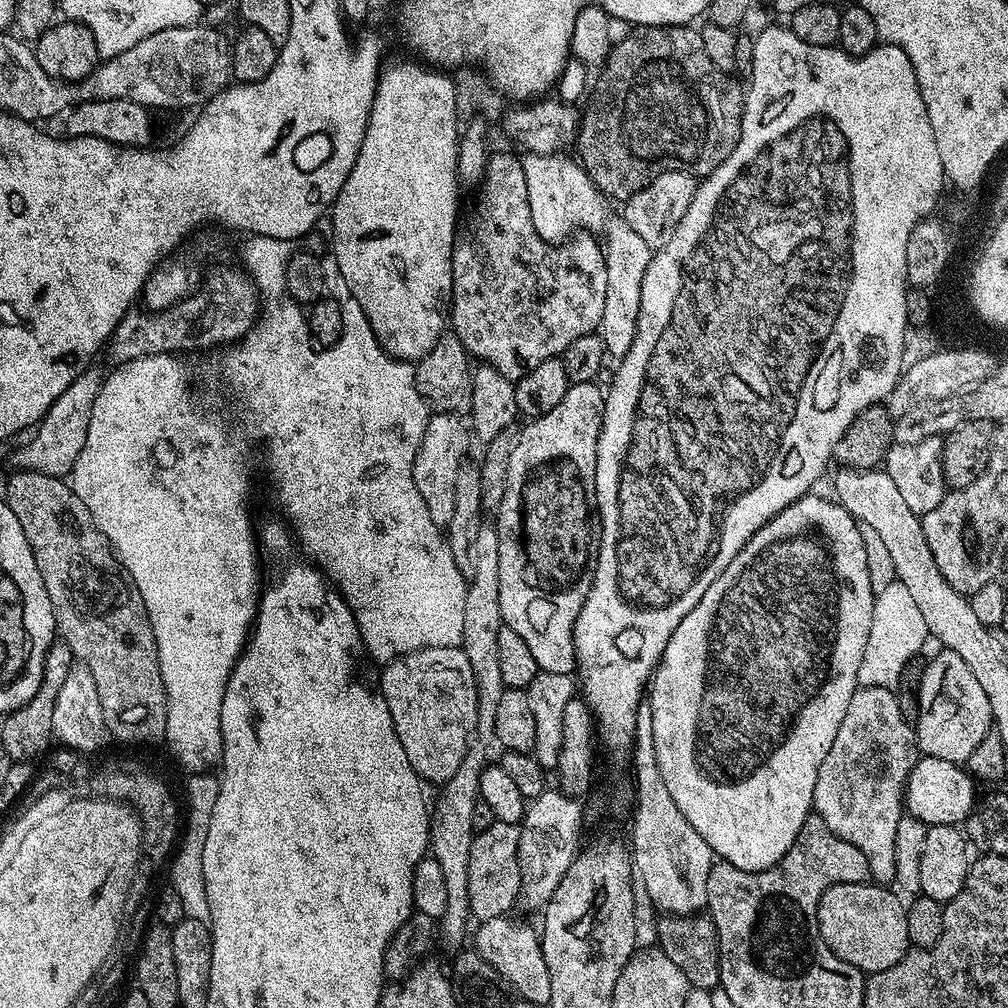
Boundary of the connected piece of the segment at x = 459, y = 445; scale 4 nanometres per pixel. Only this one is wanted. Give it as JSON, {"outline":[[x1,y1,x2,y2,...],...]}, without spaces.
{"outline":[[436,412,429,415,426,434,422,434,422,442,414,458,414,486,418,486,418,494,422,494,422,502,426,502,426,510,430,510,430,518,441,526,450,522,454,515,454,478,458,478,458,466,465,463,470,441,470,428,464,424,459,415,450,412]]}

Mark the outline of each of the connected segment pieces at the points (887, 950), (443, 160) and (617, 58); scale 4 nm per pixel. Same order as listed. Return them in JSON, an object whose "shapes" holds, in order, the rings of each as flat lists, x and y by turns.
{"shapes":[[[875,882,835,884,818,902,818,930,828,949,842,962,871,974,890,970,910,950,905,901,891,887]],[[412,60,387,65,381,71,354,170,342,182,330,220,332,216,332,256,349,294,360,307,359,315,370,322,378,342,393,358,418,362,446,328,446,305,452,295,452,247,458,231,456,211,462,188,456,179,460,138,454,80,427,63]],[[641,24,633,27,624,37,617,39,612,45,602,67,599,69,600,77,596,80,596,89,587,97,588,105,580,116,580,127,576,129,576,142,574,145,575,155,581,167,592,179,593,185,604,196,616,199,617,202,629,200,638,190,642,190,658,174,663,172,688,172,691,176,703,178,709,176,726,158,730,158,730,150,738,146,740,131,742,130,742,118,744,117,744,94,742,84,735,80,736,76,723,72,710,60,706,49,703,46,700,32,695,27,683,24,663,24,662,26,650,26]]]}

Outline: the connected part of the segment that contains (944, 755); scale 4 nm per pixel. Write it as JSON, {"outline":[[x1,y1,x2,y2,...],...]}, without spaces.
{"outline":[[947,650,924,665,924,673,918,682,918,722,914,725,916,746,923,755,942,758,942,762,963,765,974,754,978,742,993,731,990,702,982,690,978,678,970,674,970,666,958,658,958,654]]}

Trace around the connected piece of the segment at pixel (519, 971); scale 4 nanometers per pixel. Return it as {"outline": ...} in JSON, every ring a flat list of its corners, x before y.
{"outline":[[505,914,479,921,475,925,474,950,506,981,512,991,538,1006,546,1006,550,1002,550,970,546,970,546,958,542,958,537,929,532,929,528,924,519,924,512,918]]}

